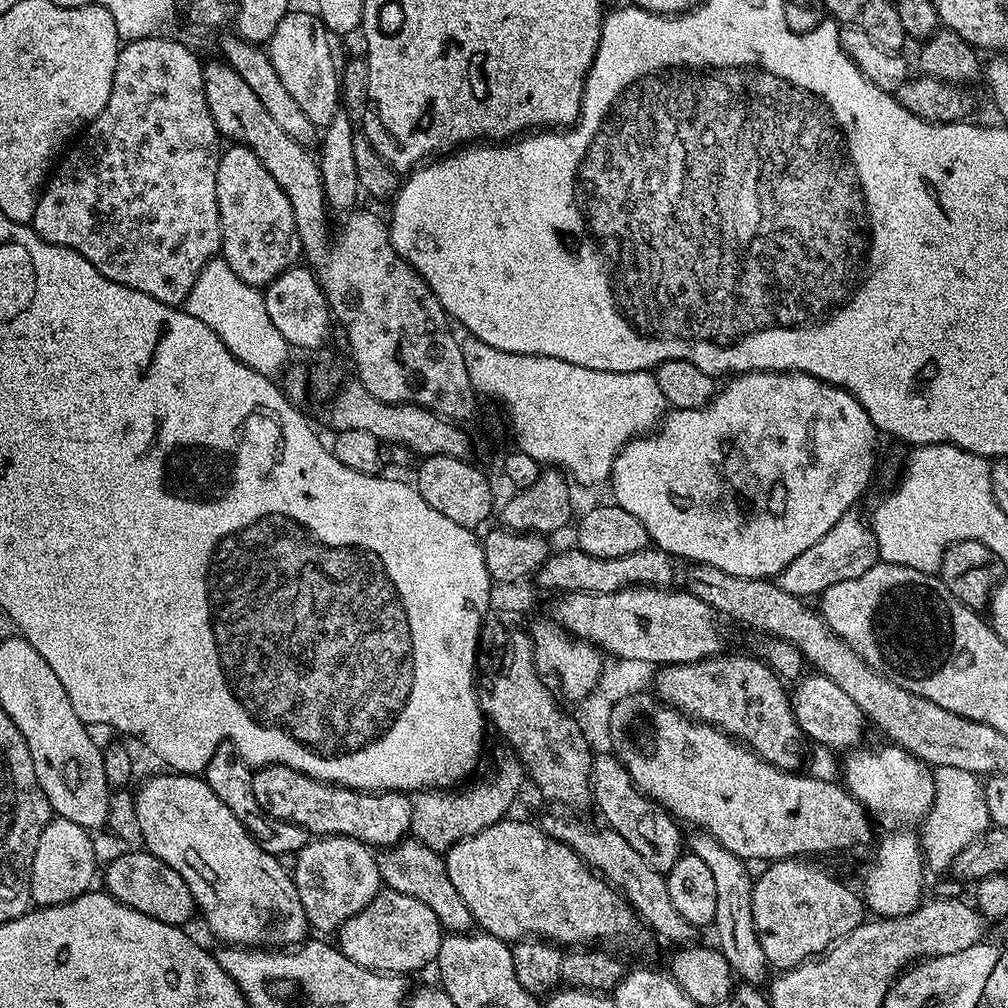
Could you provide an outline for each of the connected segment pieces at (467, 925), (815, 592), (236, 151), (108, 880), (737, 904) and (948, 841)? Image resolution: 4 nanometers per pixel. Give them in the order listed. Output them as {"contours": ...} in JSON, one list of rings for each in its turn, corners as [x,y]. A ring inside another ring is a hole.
{"contours":[[[[405,838],[399,844],[385,848],[376,857],[380,883],[389,892],[410,894],[418,898],[429,910],[434,910],[434,918],[438,918],[441,929],[445,933],[471,933],[474,921],[470,914],[470,906],[462,902],[462,894],[454,890],[454,882],[448,877],[448,866],[445,857],[439,852],[430,850],[421,840]]],[[[850,510],[838,518],[838,522],[834,522],[834,526],[826,530],[826,534],[822,534],[822,538],[818,538],[810,550],[802,550],[802,554],[798,554],[798,558],[794,558],[786,570],[774,577],[774,583],[786,590],[786,594],[816,598],[836,582],[846,582],[846,578],[858,578],[858,574],[866,574],[866,570],[878,563],[880,551],[869,521],[865,517],[863,520],[858,513],[859,511]]],[[[233,144],[220,155],[215,190],[222,230],[221,259],[248,285],[267,287],[274,278],[293,267],[302,252],[288,196],[252,150]]],[[[131,850],[126,852],[120,858],[114,858],[103,869],[102,880],[104,876],[105,884],[103,884],[103,887],[108,895],[150,918],[158,918],[158,922],[166,922],[177,926],[187,925],[186,922],[191,918],[192,912],[194,916],[197,911],[194,898],[190,894],[190,886],[186,886],[186,882],[182,882],[179,874],[174,870],[170,870],[170,866],[166,866],[166,862],[162,862],[157,856],[150,855],[146,850],[139,851]]],[[[695,833],[690,842],[691,855],[701,858],[709,867],[717,887],[717,905],[713,927],[716,928],[720,953],[730,962],[733,973],[741,981],[749,984],[763,985],[764,975],[770,972],[770,965],[766,954],[762,950],[762,942],[758,942],[756,927],[753,920],[753,883],[754,878],[749,874],[747,863],[737,858],[730,850],[726,850],[717,839],[708,833]]],[[[942,766],[933,771],[932,781],[936,791],[934,802],[924,813],[919,825],[921,828],[918,828],[920,849],[929,873],[940,872],[943,868],[945,871],[964,847],[977,840],[990,827],[984,784],[977,773]]]]}

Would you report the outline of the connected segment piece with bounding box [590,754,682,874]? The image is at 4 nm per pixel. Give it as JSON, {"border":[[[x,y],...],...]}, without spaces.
{"border":[[[612,754],[597,755],[593,759],[590,787],[592,800],[604,815],[603,823],[622,834],[622,838],[626,838],[626,842],[630,842],[630,846],[634,846],[634,850],[638,850],[638,854],[642,854],[642,858],[646,858],[646,862],[654,866],[654,870],[667,874],[682,855],[681,825],[672,813],[666,811],[662,804],[657,804],[644,795],[624,769],[624,763]]]}

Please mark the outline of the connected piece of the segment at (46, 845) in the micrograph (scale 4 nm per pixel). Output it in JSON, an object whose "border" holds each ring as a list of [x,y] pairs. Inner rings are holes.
{"border":[[[56,816],[48,821],[46,830],[42,830],[42,838],[38,838],[34,862],[30,866],[30,894],[35,907],[65,904],[93,887],[92,879],[95,876],[97,879],[98,865],[92,837],[89,829],[78,826],[78,822],[70,822],[70,818]]]}

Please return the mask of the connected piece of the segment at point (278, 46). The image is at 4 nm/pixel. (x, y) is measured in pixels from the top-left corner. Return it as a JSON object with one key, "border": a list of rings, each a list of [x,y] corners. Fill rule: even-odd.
{"border":[[[292,10],[278,22],[278,30],[274,30],[266,45],[268,58],[274,70],[278,70],[278,78],[282,78],[282,86],[290,90],[290,98],[294,98],[294,102],[306,110],[310,122],[318,126],[329,124],[341,103],[341,77],[328,39],[330,33],[322,26],[319,15]]]}

